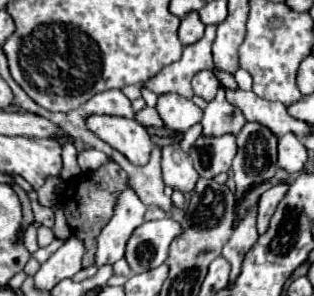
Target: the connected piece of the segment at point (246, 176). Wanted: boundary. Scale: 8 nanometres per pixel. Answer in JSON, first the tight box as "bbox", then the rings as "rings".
{"bbox":[233,122,277,198],"rings":[[[247,122],[237,134],[239,152],[233,160],[233,174],[237,184],[237,198],[241,198],[251,184],[269,180],[277,168],[277,138],[257,126]]]}

